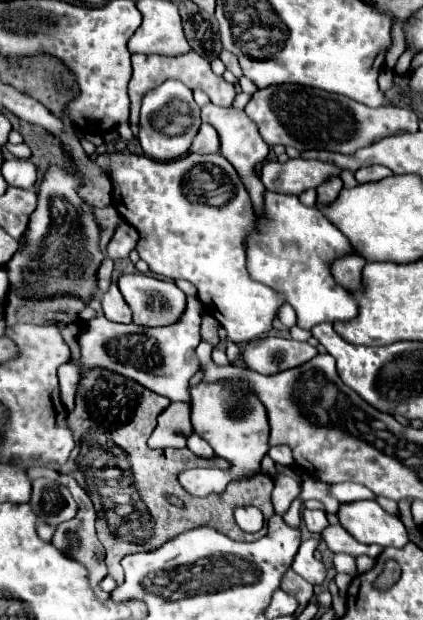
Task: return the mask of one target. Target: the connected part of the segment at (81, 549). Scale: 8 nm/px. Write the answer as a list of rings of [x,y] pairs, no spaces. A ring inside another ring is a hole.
[[[33,466],[33,468],[29,468],[29,478],[31,480],[35,480],[35,478],[39,478],[39,476],[45,476],[45,478],[53,478],[53,480],[57,480],[57,482],[61,482],[61,484],[65,484],[69,490],[71,490],[71,494],[73,494],[73,498],[75,498],[75,502],[79,504],[79,512],[77,512],[77,516],[73,518],[73,520],[69,520],[69,522],[63,522],[63,524],[59,524],[57,526],[57,530],[55,530],[55,534],[53,534],[53,544],[59,548],[59,550],[63,550],[67,556],[71,556],[71,558],[75,558],[75,560],[79,560],[81,564],[85,564],[85,568],[89,570],[89,580],[91,580],[91,584],[95,586],[95,592],[97,592],[97,596],[101,598],[101,600],[107,600],[107,594],[105,592],[101,592],[99,588],[97,588],[97,584],[107,576],[107,564],[105,564],[105,552],[103,552],[103,544],[99,542],[99,538],[95,536],[95,518],[97,518],[97,514],[95,514],[95,508],[93,508],[93,502],[91,502],[91,498],[79,488],[79,484],[69,476],[69,474],[61,474],[61,472],[57,472],[57,470],[51,470],[51,468],[47,468],[47,466]]]

